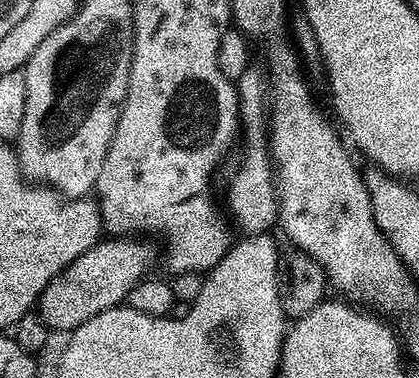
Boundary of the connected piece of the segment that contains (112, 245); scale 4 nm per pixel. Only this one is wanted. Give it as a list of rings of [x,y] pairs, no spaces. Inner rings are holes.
[[[111,236],[109,239],[100,239],[88,251],[84,251],[80,259],[71,261],[64,272],[52,279],[48,287],[44,287],[38,299],[36,312],[42,322],[52,331],[73,331],[88,323],[92,315],[119,308],[125,302],[128,291],[132,291],[132,287],[136,287],[136,283],[153,270],[150,268],[154,265],[154,249],[146,241],[149,240],[137,236]]]

